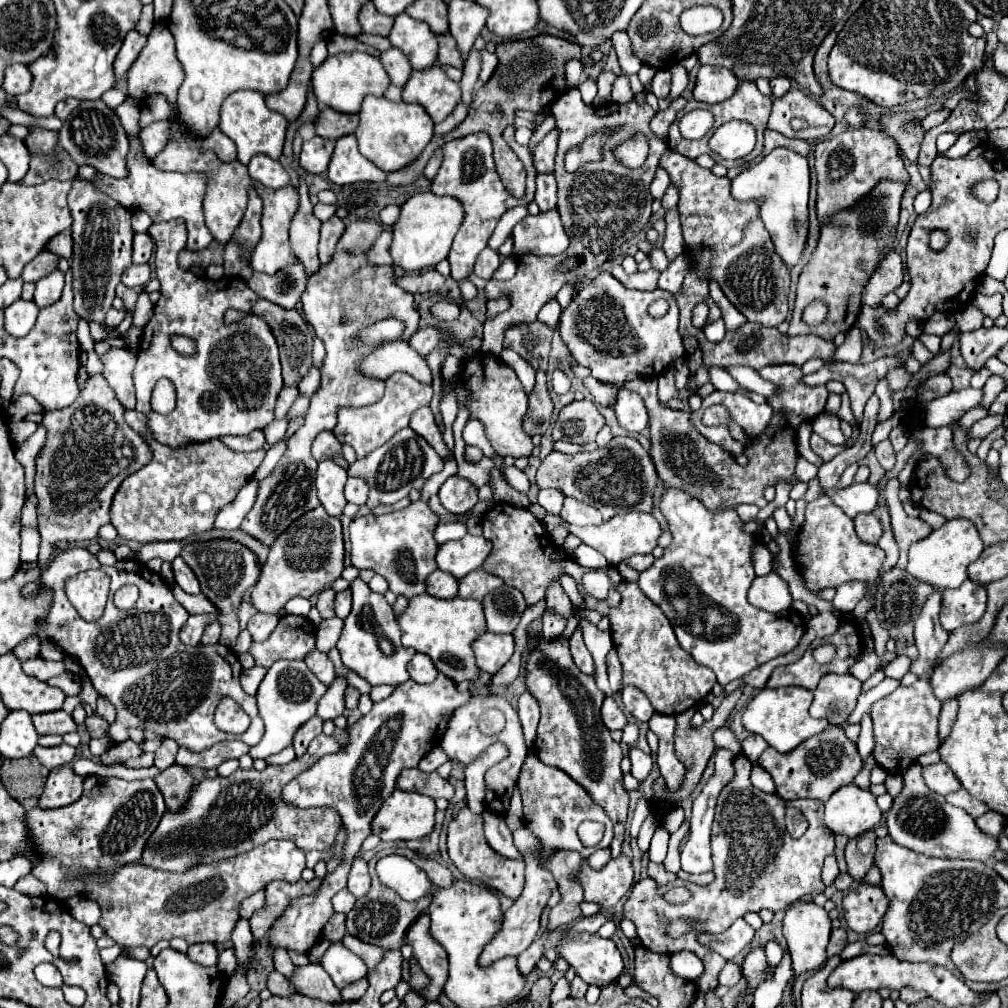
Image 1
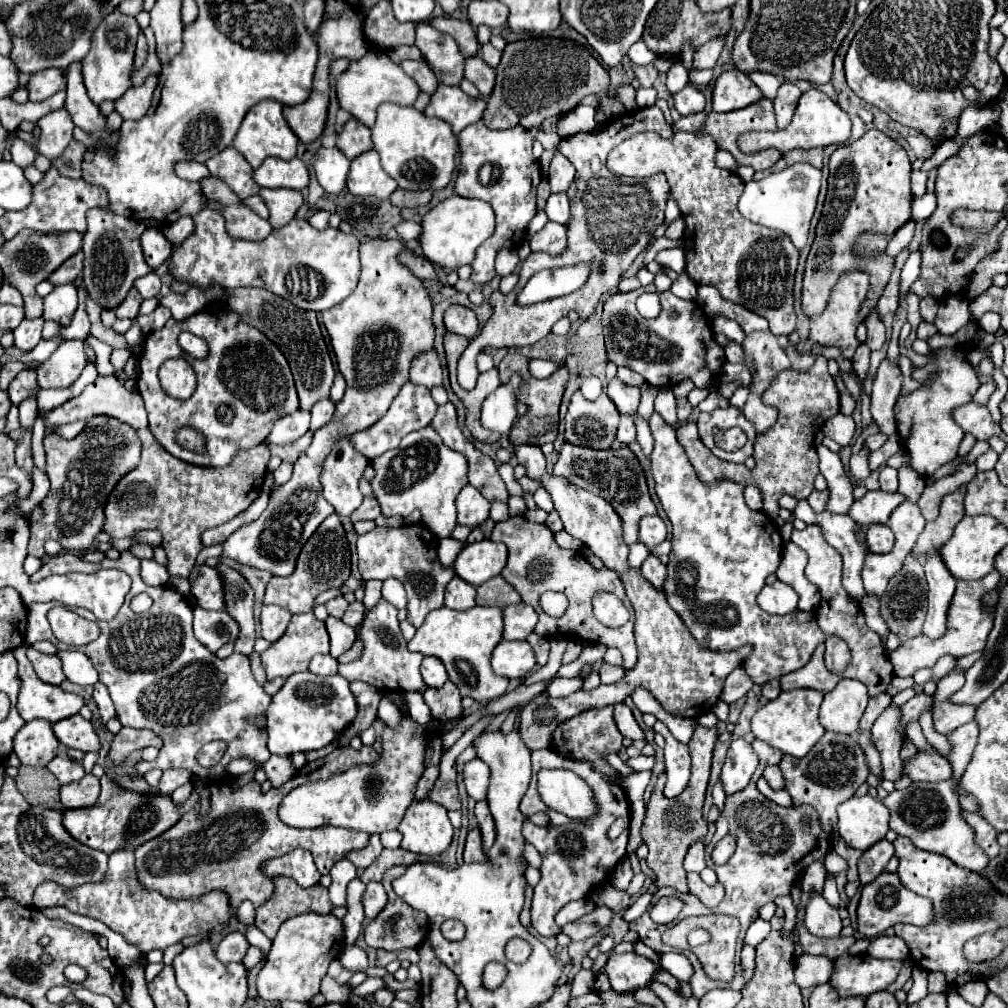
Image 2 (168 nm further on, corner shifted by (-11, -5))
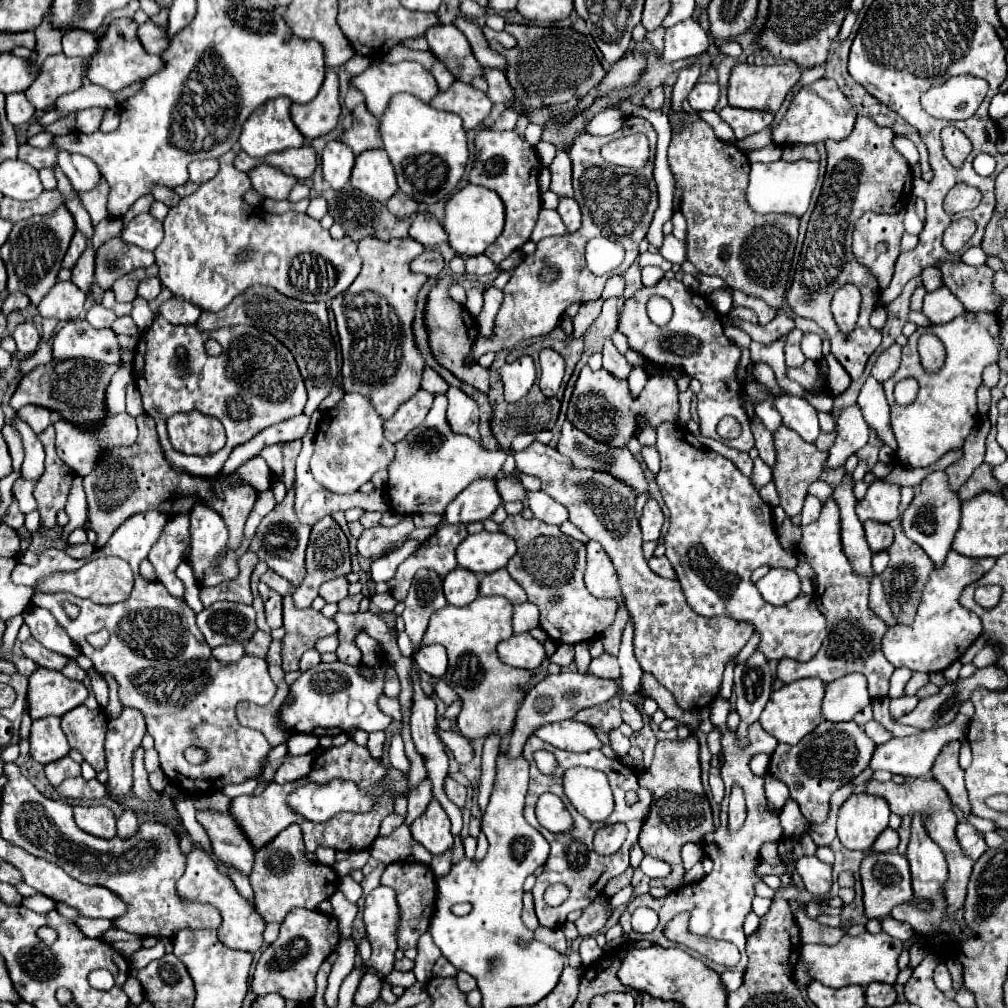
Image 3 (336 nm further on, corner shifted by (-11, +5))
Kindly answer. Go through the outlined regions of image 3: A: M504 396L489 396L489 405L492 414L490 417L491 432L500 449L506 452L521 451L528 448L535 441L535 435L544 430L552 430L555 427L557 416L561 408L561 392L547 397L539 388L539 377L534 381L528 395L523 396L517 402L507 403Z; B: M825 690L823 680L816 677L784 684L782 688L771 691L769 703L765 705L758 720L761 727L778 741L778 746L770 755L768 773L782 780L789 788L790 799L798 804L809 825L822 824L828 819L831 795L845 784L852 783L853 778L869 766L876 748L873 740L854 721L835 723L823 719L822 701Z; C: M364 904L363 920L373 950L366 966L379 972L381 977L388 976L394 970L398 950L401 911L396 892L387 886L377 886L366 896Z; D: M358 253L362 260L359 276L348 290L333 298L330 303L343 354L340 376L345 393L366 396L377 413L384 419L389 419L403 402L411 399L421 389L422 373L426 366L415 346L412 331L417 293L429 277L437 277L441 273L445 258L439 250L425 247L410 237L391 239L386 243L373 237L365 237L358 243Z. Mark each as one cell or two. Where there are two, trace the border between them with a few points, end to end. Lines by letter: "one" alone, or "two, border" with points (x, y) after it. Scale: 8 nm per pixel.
A: two, border (534, 435), (528, 432), (521, 432), (510, 443), (510, 451)
B: two, border (824, 719), (796, 743), (778, 743)
C: one
D: two, border (426, 247), (409, 264), (409, 268), (413, 272), (424, 273), (428, 277)

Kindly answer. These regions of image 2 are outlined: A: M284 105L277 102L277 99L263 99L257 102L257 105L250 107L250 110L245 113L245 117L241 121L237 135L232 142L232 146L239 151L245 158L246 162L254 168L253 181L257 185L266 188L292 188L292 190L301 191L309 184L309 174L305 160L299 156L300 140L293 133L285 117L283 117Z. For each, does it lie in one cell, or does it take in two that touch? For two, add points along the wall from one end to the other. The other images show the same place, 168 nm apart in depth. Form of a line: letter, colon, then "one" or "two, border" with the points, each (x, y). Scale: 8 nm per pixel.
A: two, border (298, 156), (287, 160), (270, 156), (254, 169)

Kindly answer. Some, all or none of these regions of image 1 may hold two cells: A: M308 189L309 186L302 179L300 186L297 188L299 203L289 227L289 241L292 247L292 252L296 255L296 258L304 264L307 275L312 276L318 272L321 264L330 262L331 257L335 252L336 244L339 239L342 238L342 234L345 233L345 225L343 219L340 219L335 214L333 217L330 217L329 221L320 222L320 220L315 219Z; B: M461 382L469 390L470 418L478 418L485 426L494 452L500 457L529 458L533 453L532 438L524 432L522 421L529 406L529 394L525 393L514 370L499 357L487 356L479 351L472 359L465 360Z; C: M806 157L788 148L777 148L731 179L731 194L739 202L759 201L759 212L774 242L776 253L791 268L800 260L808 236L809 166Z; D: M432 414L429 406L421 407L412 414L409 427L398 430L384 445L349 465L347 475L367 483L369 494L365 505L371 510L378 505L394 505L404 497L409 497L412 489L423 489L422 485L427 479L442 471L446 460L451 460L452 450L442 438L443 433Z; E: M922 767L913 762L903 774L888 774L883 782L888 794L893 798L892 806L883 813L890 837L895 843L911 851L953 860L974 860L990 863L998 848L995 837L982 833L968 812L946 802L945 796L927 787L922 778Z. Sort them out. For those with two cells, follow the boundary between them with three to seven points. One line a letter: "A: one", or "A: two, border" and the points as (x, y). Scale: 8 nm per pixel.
A: two, border (322, 222), (319, 226), (317, 247), (317, 256), (321, 263)
B: one
C: one
D: two, border (409, 427), (415, 430), (444, 462)
E: two, border (901, 774), (903, 784), (898, 794), (893, 798)

